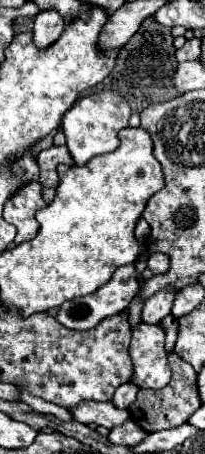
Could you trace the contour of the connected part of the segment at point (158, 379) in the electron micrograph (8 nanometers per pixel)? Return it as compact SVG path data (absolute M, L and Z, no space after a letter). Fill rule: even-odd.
M141 323L133 329L133 339L129 347L133 359L133 381L147 389L165 387L171 379L171 369L167 365L165 333L159 325Z

